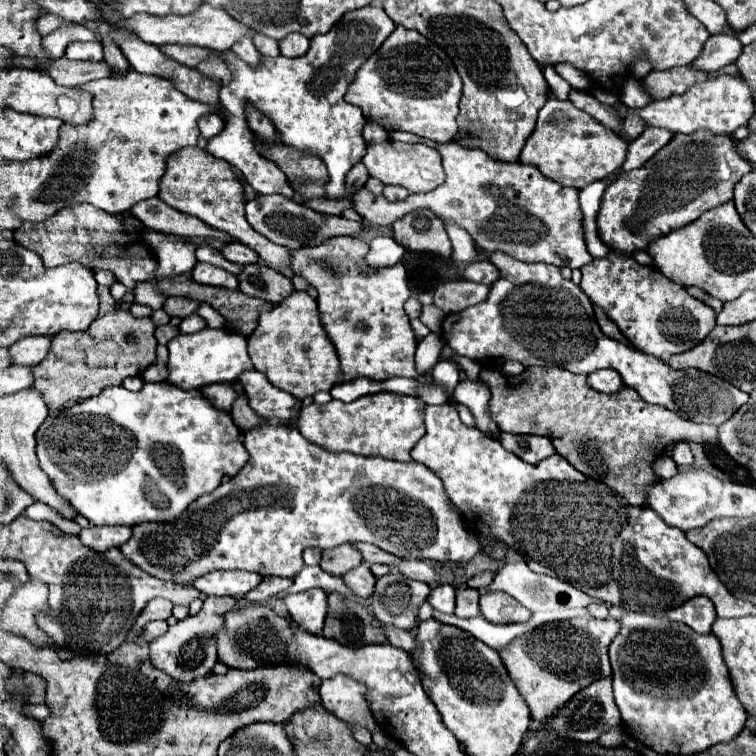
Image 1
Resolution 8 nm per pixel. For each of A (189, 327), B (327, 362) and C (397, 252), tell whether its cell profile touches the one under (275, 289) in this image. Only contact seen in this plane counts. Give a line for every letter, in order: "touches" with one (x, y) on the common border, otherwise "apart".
A: apart
B: touches (284, 299)
C: apart

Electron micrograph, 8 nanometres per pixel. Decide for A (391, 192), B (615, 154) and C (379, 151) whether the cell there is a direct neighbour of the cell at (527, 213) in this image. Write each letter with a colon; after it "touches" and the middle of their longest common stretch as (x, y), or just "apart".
A: touches (395, 200)
B: touches (549, 177)
C: touches (444, 173)

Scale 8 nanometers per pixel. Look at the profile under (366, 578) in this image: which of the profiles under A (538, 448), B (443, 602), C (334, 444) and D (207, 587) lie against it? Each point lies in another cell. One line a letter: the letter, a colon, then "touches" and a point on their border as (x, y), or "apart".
A: apart
B: apart
C: apart
D: apart

